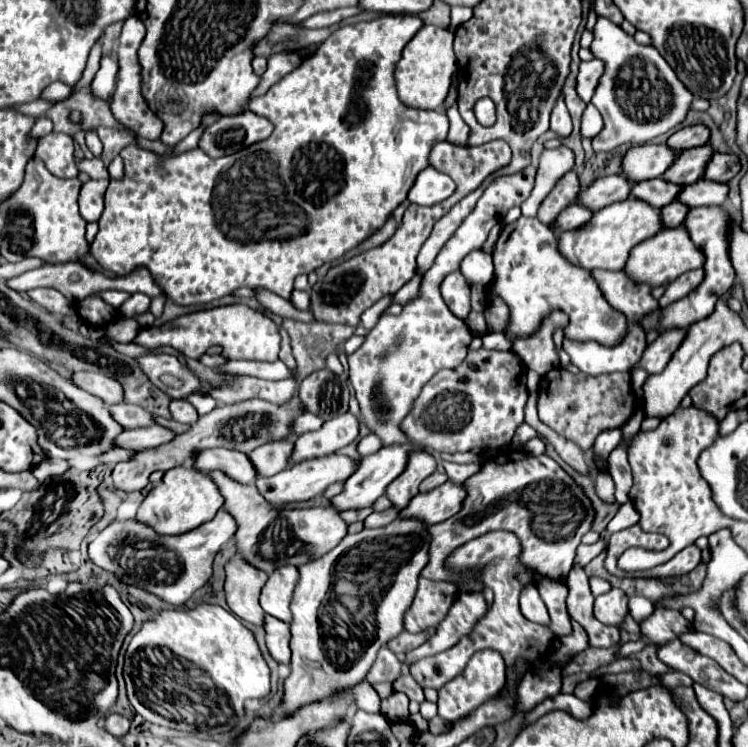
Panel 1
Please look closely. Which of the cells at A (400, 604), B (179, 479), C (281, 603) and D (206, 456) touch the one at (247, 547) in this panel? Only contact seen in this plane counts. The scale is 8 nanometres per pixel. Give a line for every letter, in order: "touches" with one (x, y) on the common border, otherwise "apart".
A: touches (323, 554)
B: touches (217, 488)
C: touches (282, 566)
D: touches (230, 478)

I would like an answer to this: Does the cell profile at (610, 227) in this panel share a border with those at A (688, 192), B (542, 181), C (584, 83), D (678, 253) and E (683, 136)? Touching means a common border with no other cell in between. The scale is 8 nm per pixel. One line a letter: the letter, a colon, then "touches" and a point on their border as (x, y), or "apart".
A: apart
B: apart
C: apart
D: touches (638, 244)
E: apart

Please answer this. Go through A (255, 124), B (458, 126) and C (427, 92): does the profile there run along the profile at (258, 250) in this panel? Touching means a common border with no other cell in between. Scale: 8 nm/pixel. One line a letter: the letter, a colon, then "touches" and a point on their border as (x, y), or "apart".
A: touches (246, 146)
B: touches (449, 124)
C: touches (396, 84)

